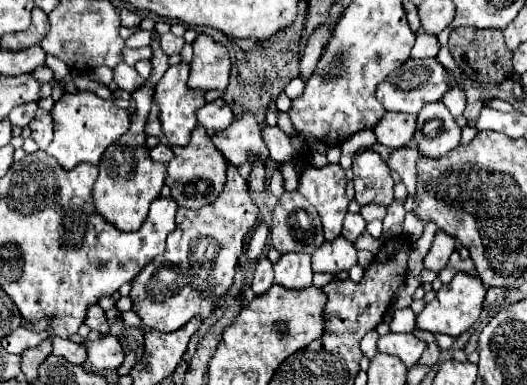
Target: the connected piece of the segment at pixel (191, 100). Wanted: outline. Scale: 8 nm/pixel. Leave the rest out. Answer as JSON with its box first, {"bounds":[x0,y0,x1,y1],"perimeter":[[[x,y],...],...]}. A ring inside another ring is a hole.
{"bounds":[155,63,205,145],"perimeter":[[[187,63],[171,65],[167,69],[165,77],[155,87],[155,101],[159,105],[159,121],[161,121],[161,127],[163,127],[163,133],[165,133],[165,139],[169,145],[187,145],[189,143],[191,131],[197,125],[195,111],[205,105],[205,91],[187,87],[187,77],[189,77]]]}

